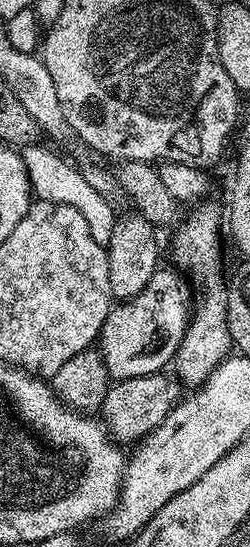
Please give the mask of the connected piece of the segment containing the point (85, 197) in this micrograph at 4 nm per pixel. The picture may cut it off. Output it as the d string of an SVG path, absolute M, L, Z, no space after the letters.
M36 142L24 147L21 152L32 193L40 201L67 204L76 211L82 212L83 218L87 220L88 227L92 230L95 242L106 247L110 242L111 232L114 231L117 219L108 203L110 201L103 194L95 192L74 163L69 164L63 157L41 145Z

